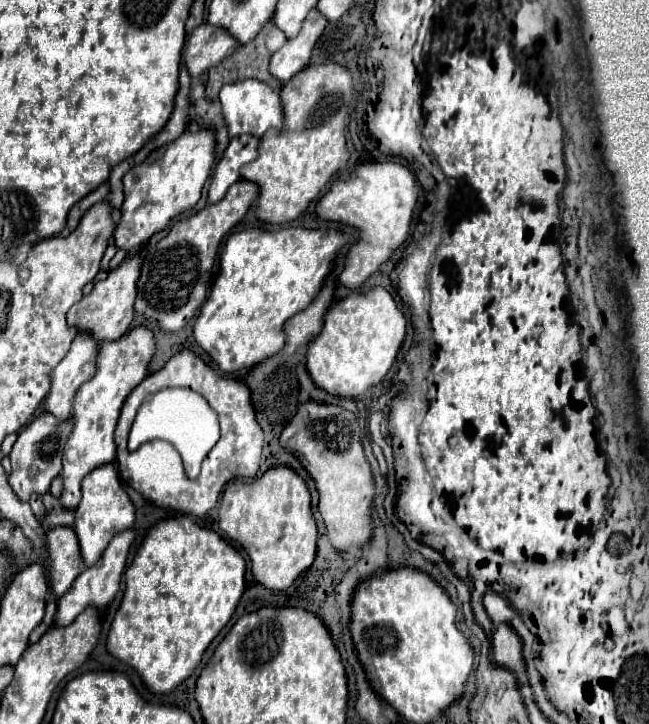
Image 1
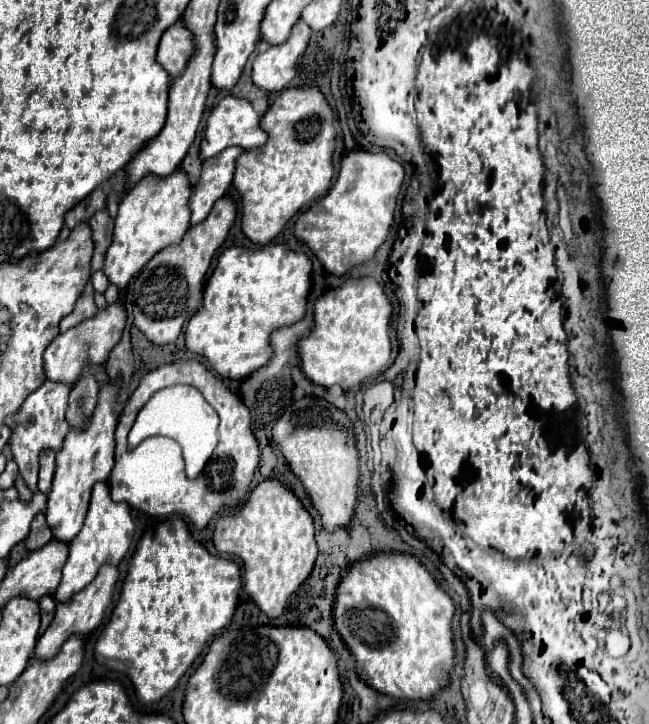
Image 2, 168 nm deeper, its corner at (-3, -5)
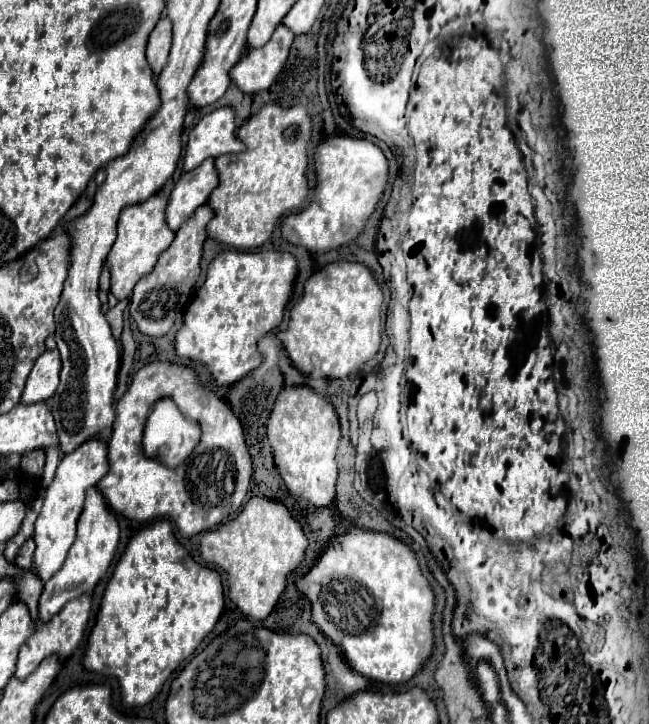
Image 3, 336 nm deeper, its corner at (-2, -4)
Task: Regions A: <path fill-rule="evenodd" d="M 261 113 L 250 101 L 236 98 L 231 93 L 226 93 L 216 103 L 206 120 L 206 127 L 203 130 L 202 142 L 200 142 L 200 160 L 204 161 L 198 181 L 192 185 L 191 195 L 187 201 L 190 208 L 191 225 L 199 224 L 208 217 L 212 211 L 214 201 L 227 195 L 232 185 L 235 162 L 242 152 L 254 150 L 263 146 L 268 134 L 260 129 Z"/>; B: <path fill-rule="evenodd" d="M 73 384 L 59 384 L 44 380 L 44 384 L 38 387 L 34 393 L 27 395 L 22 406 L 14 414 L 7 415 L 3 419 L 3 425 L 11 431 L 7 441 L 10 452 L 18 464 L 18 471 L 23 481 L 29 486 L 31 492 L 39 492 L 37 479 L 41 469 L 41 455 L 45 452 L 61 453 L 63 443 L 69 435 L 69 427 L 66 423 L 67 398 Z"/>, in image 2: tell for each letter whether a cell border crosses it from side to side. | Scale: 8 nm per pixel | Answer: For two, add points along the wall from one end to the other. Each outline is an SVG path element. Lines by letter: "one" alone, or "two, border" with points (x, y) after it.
A: two, border (244, 150), (238, 147), (225, 147), (204, 161)
B: one

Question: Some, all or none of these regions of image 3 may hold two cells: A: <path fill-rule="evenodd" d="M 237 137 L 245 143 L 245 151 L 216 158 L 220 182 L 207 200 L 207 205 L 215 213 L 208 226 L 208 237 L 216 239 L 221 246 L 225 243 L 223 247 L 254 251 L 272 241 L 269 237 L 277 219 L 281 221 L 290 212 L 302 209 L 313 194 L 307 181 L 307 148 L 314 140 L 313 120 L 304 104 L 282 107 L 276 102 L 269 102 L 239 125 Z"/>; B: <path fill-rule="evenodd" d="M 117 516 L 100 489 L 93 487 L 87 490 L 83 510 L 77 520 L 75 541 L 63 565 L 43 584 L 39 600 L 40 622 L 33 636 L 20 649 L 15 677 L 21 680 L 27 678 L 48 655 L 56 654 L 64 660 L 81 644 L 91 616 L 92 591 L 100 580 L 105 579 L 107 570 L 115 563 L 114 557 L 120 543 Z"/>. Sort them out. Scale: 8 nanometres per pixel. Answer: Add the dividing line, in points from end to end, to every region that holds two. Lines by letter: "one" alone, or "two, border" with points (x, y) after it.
A: one
B: two, border (91, 592), (85, 592), (69, 600), (48, 620), (40, 622)

